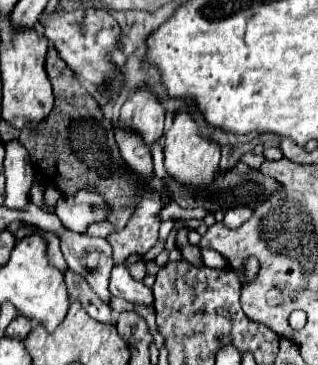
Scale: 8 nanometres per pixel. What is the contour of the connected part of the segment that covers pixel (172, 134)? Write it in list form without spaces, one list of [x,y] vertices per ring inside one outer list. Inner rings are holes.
[[[185,110],[177,112],[171,128],[165,132],[165,168],[171,178],[189,186],[207,186],[213,182],[219,168],[219,144],[201,136],[197,122]]]

